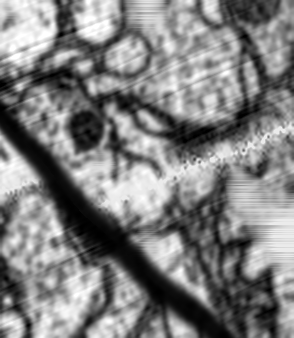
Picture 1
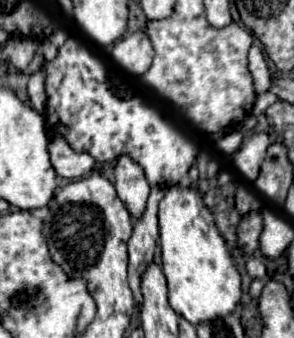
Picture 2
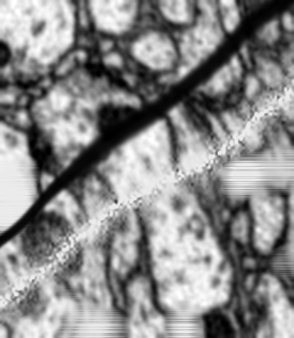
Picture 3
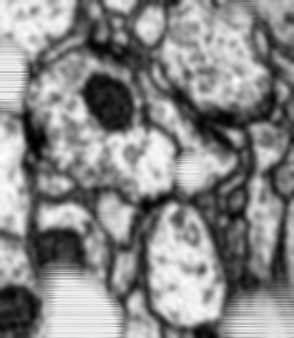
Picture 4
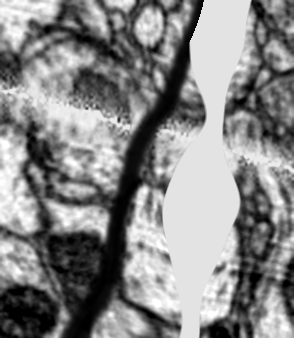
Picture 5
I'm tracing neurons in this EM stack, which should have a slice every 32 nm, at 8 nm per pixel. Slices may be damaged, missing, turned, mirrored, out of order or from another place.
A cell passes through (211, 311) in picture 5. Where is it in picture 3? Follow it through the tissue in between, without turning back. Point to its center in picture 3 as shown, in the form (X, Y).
(195, 276)

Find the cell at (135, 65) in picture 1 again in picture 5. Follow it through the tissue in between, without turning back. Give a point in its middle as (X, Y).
(150, 28)

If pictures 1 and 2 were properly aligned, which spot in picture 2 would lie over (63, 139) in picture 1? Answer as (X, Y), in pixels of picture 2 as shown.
(104, 93)

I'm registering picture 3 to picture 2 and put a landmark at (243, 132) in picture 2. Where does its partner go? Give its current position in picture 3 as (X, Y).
(238, 114)

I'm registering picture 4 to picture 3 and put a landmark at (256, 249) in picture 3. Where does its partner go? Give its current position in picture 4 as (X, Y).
(251, 265)

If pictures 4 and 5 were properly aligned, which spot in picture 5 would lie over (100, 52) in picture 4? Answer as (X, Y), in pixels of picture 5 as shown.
(97, 50)

